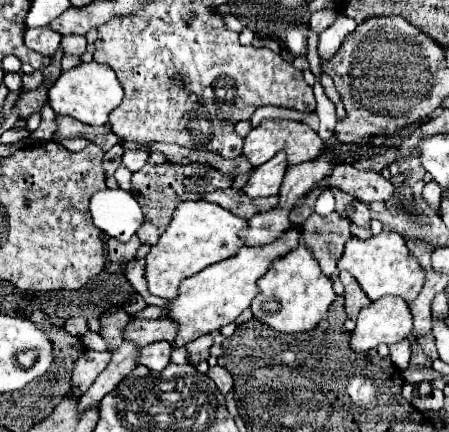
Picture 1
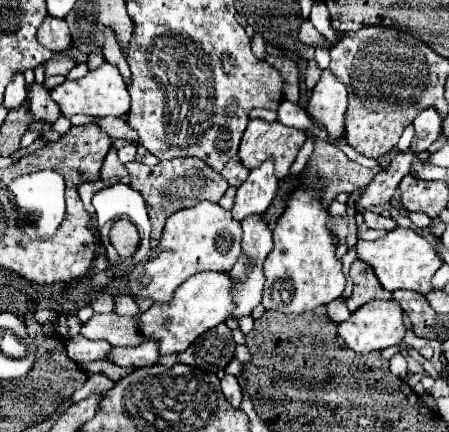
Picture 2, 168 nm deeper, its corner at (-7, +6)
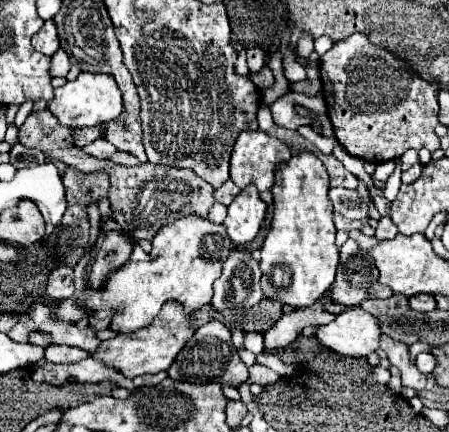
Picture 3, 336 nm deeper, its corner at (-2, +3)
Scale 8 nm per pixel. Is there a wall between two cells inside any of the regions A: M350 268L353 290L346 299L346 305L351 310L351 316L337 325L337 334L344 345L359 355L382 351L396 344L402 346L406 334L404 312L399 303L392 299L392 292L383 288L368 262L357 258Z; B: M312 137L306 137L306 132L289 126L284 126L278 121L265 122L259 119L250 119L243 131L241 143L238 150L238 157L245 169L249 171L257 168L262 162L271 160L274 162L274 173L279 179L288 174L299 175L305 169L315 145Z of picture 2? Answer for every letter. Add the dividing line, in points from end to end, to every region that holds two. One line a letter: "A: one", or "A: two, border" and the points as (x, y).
A: two, border (391, 299), (371, 299), (351, 312)
B: two, border (306, 137), (288, 167), (288, 173)

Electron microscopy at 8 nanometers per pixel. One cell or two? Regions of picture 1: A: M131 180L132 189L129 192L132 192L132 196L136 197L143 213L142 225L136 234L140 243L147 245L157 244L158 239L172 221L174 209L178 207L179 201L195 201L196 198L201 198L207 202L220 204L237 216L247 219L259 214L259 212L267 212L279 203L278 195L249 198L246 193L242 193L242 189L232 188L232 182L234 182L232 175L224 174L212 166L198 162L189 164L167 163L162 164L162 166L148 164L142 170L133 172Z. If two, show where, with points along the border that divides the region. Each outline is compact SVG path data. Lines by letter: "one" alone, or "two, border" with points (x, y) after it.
A: two, border (231, 186), (217, 187), (207, 191), (200, 197)

